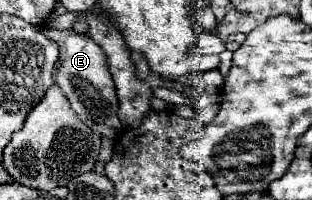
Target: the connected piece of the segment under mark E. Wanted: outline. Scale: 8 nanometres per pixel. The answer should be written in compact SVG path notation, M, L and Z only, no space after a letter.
M45 27L43 33L47 39L59 45L59 65L55 69L55 81L61 87L61 91L67 95L71 107L93 133L113 141L121 129L121 121L117 117L119 99L115 93L115 83L111 79L103 49L89 35L79 35L73 29L61 31L61 29Z

